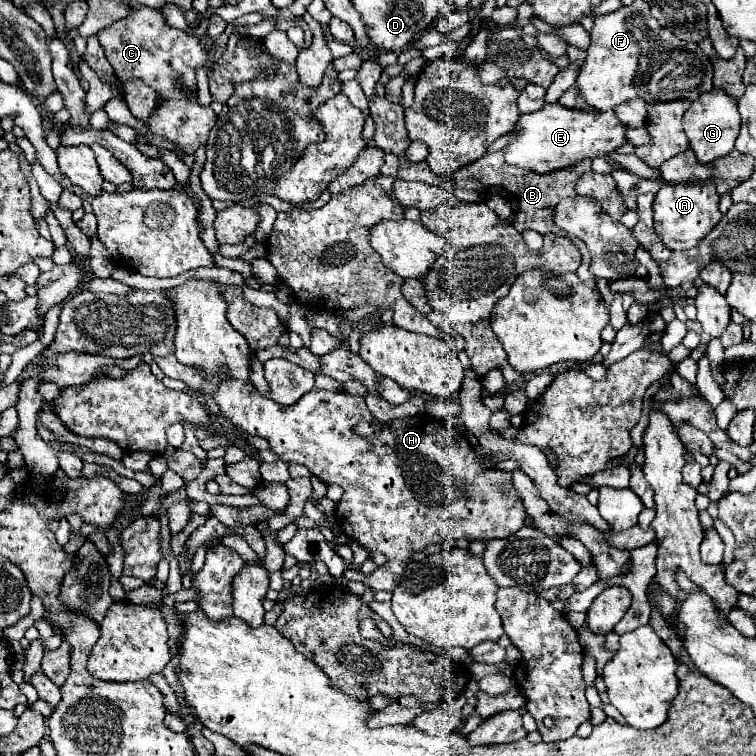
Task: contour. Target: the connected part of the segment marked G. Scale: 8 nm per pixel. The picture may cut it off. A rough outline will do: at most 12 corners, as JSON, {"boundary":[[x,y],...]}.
{"boundary":[[704,92],[682,118],[702,164],[734,150],[738,100]]}

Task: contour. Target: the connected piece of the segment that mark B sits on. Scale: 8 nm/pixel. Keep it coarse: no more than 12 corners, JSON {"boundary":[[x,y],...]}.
{"boundary":[[504,148],[452,174],[454,188],[506,196],[518,232],[558,232],[560,198],[576,196],[574,168],[524,172]]}

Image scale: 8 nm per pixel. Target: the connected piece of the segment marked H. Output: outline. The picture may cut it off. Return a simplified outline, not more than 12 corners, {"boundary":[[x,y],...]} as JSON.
{"boundary":[[234,380],[222,414],[344,488],[336,522],[386,564],[524,526],[510,472],[430,414],[372,436],[364,398],[284,406]]}

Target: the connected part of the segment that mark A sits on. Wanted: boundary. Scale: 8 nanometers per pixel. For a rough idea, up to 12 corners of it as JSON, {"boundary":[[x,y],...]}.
{"boundary":[[662,184],[654,228],[690,250],[722,218],[708,184]]}

